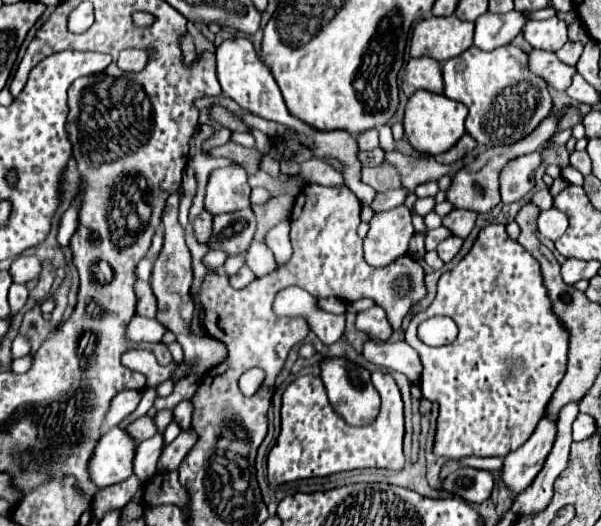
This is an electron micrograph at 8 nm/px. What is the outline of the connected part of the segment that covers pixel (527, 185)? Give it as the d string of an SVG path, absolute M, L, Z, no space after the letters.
M534 151L530 155L516 157L504 166L499 175L502 203L520 201L526 193L534 189L534 183L536 183L534 175L540 163L542 163L542 155Z

